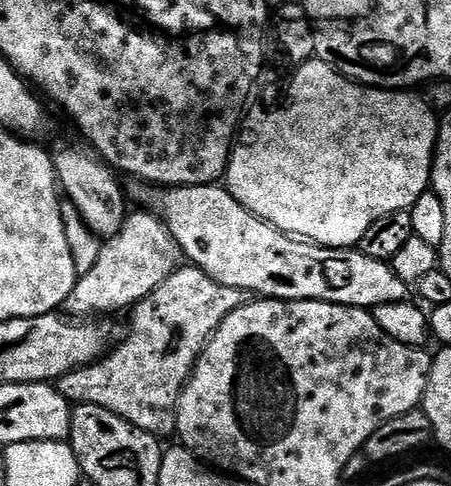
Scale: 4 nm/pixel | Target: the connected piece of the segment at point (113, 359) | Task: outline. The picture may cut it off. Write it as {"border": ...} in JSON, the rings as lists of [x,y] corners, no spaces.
{"border":[[[178,266],[155,293],[132,308],[129,336],[94,363],[62,375],[56,389],[70,405],[99,405],[147,433],[172,436],[177,430],[177,402],[197,358],[215,329],[245,302],[246,292],[211,281],[195,266]]]}

